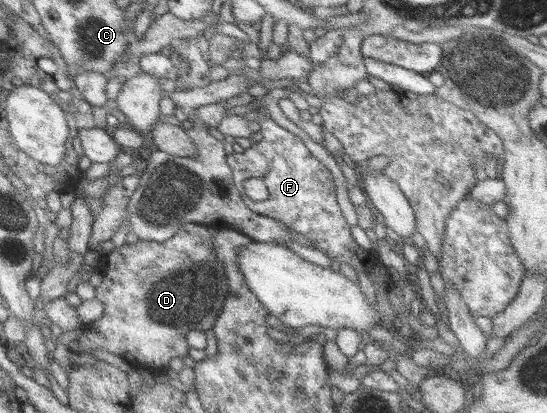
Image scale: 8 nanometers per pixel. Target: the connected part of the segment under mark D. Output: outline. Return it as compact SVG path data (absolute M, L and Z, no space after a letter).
M187 223L165 242L139 240L137 244L126 244L103 255L100 271L104 280L96 289L96 298L103 302L102 316L86 324L85 334L80 340L81 346L90 349L103 348L111 354L121 356L127 361L150 367L157 373L168 368L171 358L184 359L189 350L186 335L193 330L207 331L221 313L223 302L227 298L227 277L224 265L217 259L214 250L215 229L204 225Z

